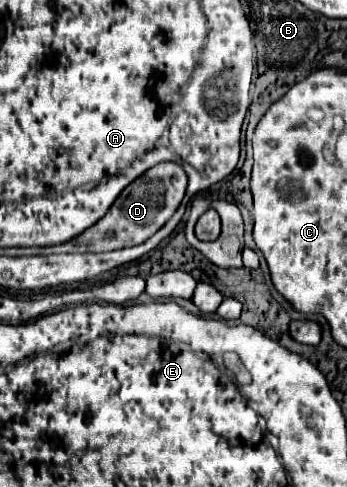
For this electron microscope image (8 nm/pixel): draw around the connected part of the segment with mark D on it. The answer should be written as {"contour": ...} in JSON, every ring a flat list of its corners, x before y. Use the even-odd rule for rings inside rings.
{"contour":[[165,161,151,167,145,175,137,177,127,189,121,191,121,195,115,199,111,209,95,227,87,229,79,237,71,239,69,243,53,245,53,247,39,247,37,255,51,255,51,253,103,253,103,251,115,251,123,247,133,247,143,243,147,237,155,235,177,211,187,187,187,175,179,163],[159,171,165,171,165,179,159,179]]}

